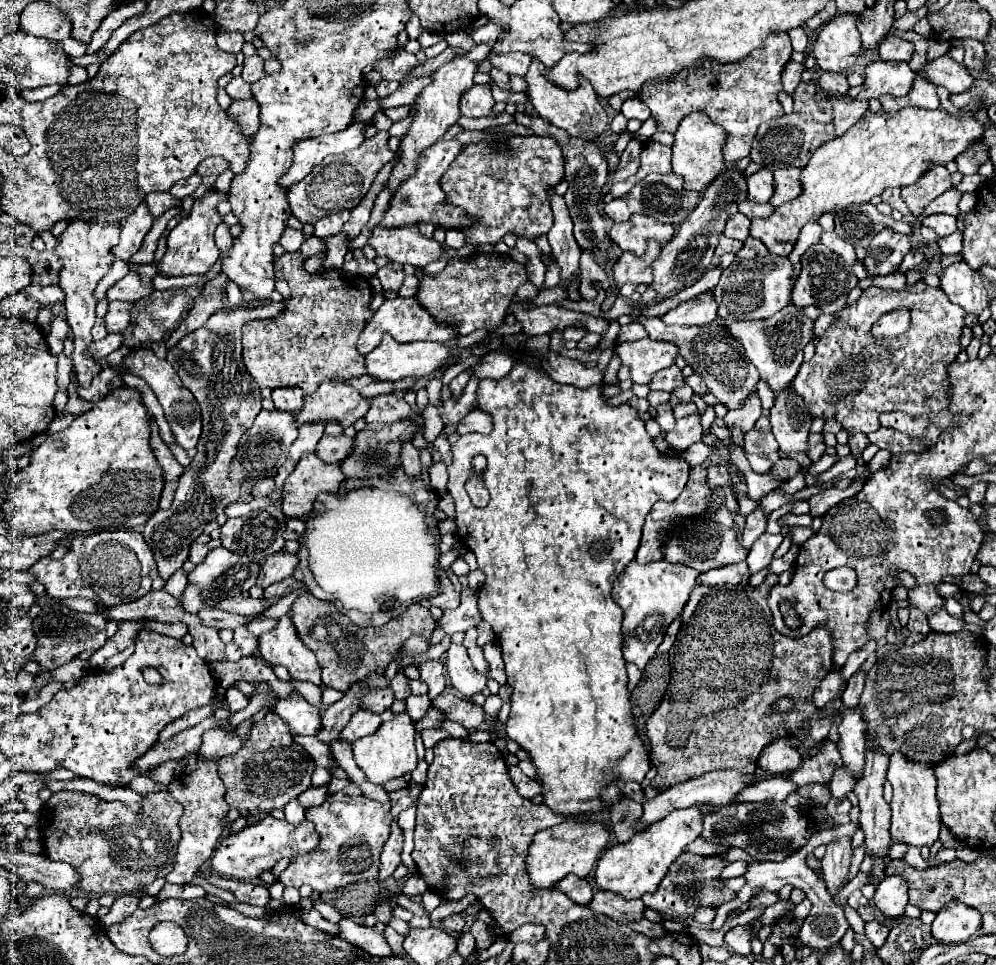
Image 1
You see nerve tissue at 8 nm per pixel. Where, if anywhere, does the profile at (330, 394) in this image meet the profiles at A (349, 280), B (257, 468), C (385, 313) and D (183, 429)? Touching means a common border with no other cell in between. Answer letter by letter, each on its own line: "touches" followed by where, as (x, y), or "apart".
A: touches (322, 382)
B: touches (295, 422)
C: apart
D: apart

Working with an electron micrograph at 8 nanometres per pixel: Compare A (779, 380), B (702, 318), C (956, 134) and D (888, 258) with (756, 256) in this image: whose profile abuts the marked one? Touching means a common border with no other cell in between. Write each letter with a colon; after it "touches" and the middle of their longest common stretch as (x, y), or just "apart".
A: touches (753, 319)
B: touches (715, 302)
C: touches (766, 246)
D: apart

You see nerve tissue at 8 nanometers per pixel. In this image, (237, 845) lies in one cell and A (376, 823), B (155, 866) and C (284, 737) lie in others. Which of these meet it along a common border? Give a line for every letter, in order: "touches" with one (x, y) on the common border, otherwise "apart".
A: touches (317, 843)
B: apart
C: touches (261, 817)

